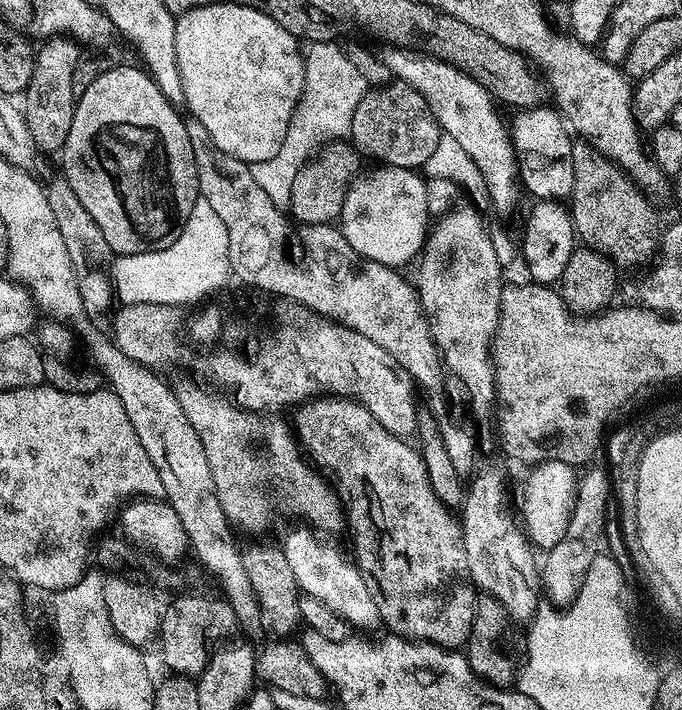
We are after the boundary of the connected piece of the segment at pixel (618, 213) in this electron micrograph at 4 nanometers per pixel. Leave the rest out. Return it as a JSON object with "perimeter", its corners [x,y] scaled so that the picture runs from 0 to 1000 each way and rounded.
{"perimeter":[[[846,196],[839,206],[842,262],[836,277],[839,323],[849,342],[881,355],[905,379],[933,377],[963,359],[971,337],[971,314],[962,306],[946,272],[903,232],[861,197]]]}

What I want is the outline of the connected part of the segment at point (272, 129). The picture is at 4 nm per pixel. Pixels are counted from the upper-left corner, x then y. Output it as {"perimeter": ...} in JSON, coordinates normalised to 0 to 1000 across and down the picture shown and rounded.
{"perimeter":[[[343,3],[298,6],[258,23],[255,70],[261,104],[267,107],[268,145],[276,145],[279,162],[302,177],[321,211],[358,225],[364,232],[396,224],[419,194],[427,158],[443,128],[446,79],[441,63],[435,52],[413,42],[402,25],[378,14]]]}

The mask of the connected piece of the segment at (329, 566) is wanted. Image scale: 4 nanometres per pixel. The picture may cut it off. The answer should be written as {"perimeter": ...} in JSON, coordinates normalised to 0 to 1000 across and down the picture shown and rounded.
{"perimeter":[[[438,742],[418,758],[413,775],[419,780],[419,792],[425,792],[431,820],[438,825],[441,835],[455,842],[466,842],[466,848],[484,854],[484,859],[490,859],[490,865],[501,869],[518,886],[528,889],[529,885],[534,889],[529,892],[545,893],[550,885],[556,886],[559,877],[554,854],[537,827],[528,801],[512,785],[509,789],[496,773],[484,766],[474,766],[468,761],[471,756],[453,742]]]}

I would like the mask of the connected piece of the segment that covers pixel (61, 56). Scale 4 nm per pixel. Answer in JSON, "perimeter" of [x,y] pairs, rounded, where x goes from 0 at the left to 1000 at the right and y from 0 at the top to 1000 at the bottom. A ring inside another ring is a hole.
{"perimeter":[[[97,51],[75,52],[51,69],[48,104],[32,131],[32,156],[38,177],[44,177],[44,189],[50,189],[50,200],[60,215],[87,215],[97,200],[97,189],[103,189],[103,172],[109,166],[114,139],[106,111],[119,72],[119,63]]]}

